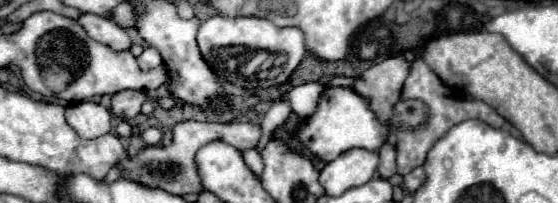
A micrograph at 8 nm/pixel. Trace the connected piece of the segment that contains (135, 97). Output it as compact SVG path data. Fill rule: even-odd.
M123 90L123 92L115 92L111 96L111 110L113 114L121 116L121 118L133 118L139 114L143 102L151 100L145 92L139 90Z

